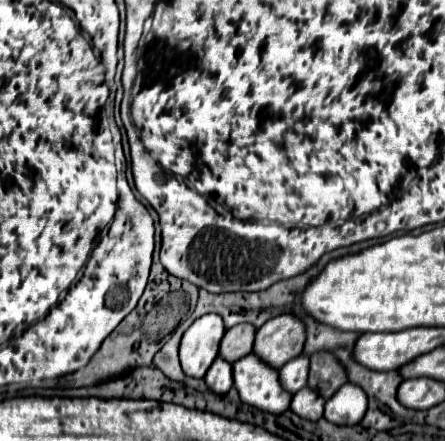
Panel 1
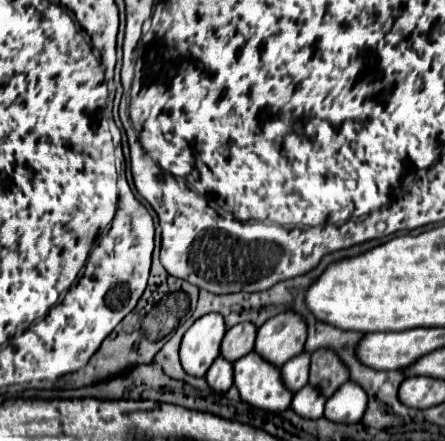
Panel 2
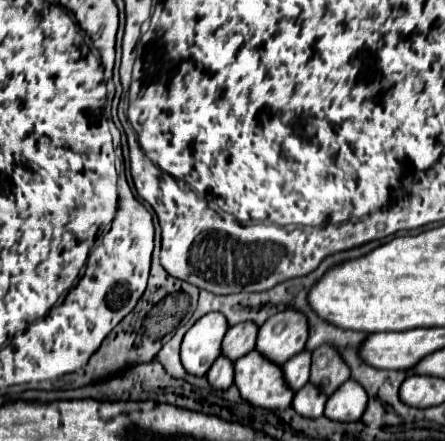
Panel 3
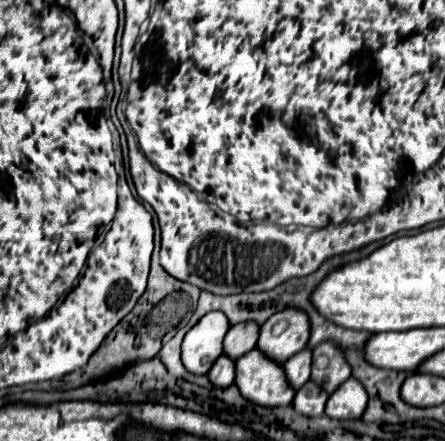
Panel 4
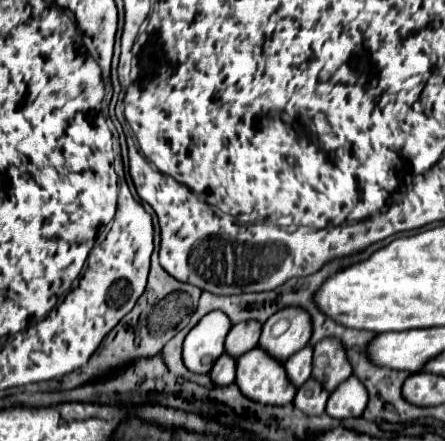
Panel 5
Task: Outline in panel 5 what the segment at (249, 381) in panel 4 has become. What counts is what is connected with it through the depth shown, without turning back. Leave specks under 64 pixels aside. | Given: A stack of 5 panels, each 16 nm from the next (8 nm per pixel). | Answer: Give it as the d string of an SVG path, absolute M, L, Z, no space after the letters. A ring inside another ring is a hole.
M260 348L248 350L246 354L242 354L238 358L236 384L240 386L240 390L246 398L256 400L256 402L264 402L264 404L284 406L284 404L290 404L294 400L294 394L296 394L296 386L288 380L284 366L276 364L276 360L272 360L272 356L268 356L268 352L260 352Z

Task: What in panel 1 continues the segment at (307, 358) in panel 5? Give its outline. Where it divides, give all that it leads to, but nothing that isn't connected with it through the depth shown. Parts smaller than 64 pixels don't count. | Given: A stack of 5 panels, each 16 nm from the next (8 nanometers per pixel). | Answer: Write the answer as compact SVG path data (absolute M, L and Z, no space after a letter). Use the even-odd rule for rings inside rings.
M300 354L296 356L296 360L290 360L288 364L284 364L284 368L280 368L280 382L290 394L296 394L300 388L304 388L308 380L308 364L310 356Z

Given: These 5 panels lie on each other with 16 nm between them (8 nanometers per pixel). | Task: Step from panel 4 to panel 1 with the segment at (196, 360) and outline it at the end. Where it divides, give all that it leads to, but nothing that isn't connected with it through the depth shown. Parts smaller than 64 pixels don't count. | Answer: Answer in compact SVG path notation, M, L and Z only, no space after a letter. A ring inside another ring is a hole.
M206 314L184 332L180 344L180 364L188 376L202 378L218 356L220 340L224 336L224 320L216 314Z

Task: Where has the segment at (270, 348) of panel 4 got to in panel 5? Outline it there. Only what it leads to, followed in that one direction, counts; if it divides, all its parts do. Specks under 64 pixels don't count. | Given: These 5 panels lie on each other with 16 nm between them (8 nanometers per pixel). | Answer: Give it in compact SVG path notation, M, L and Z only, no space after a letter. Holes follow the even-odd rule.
M286 306L264 322L264 330L262 330L258 346L264 348L274 358L278 358L280 362L286 362L292 354L296 354L310 342L310 336L312 336L312 318L308 316L308 312L298 306ZM280 318L288 318L290 328L288 332L276 338L270 334L270 328Z

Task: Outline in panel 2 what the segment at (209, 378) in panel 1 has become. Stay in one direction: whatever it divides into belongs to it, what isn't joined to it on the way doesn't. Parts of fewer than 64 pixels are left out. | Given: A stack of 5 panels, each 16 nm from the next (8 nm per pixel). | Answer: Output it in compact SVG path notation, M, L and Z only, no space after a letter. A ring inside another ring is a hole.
M218 356L216 358L216 362L212 364L212 368L208 370L208 374L206 374L206 380L208 380L208 384L210 384L210 388L212 390L216 390L216 392L224 392L224 390L228 390L230 386L232 386L232 376L234 374L234 370L232 370L232 362L228 362L226 358L222 358L222 356Z

